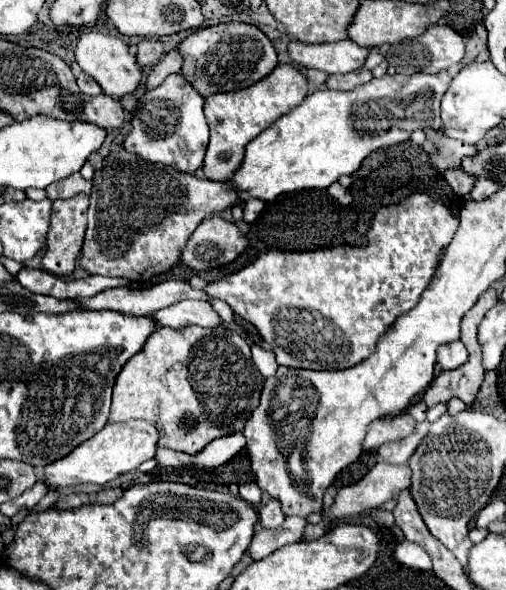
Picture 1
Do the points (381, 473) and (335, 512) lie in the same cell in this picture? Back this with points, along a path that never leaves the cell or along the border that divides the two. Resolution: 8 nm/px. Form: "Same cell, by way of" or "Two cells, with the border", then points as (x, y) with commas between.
Same cell, by way of (357, 492)

